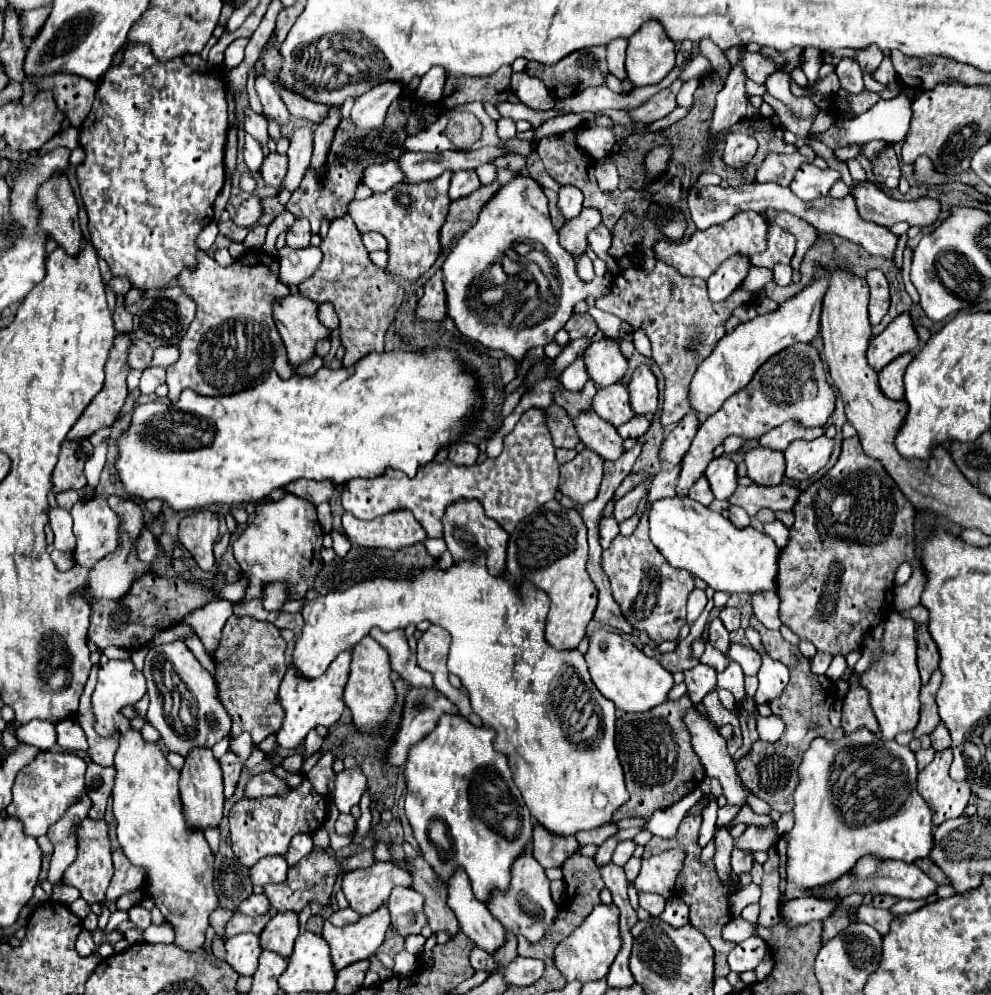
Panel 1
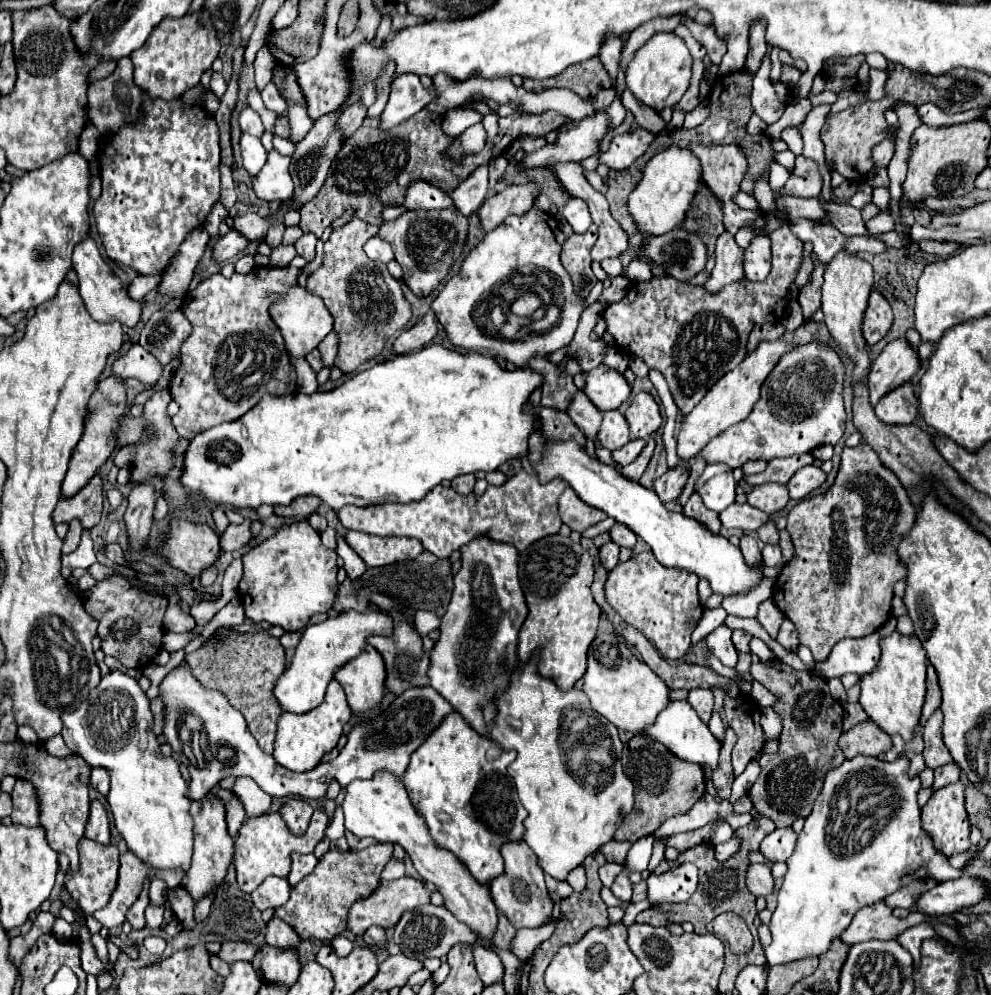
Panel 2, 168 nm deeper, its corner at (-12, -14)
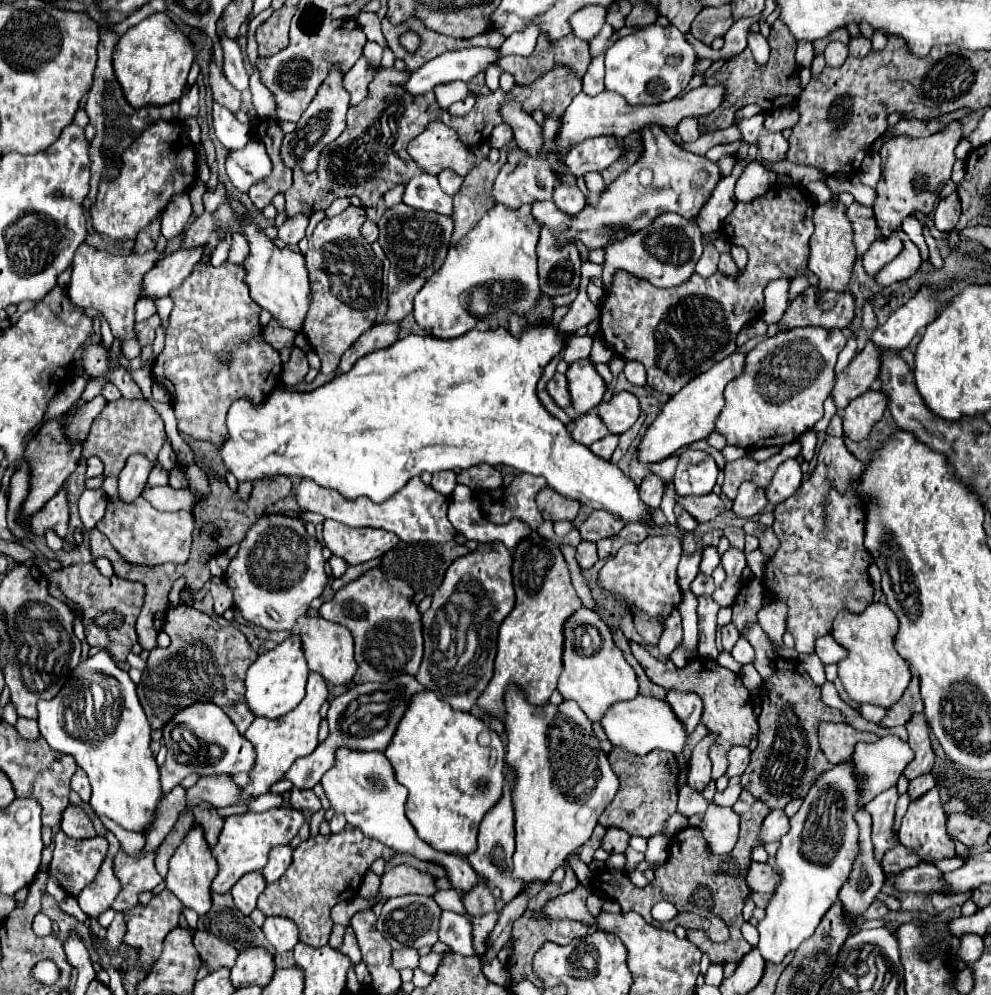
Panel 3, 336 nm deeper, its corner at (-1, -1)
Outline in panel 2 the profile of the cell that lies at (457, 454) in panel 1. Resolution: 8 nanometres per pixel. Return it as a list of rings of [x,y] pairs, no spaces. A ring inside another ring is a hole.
[[[463,474],[463,476],[457,476],[451,486],[459,492],[459,494],[471,494],[473,488],[475,488],[475,474]]]

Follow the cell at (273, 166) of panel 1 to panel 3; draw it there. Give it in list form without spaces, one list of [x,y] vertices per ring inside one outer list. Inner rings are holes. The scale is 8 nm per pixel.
[[[250,139],[244,149],[230,151],[226,157],[226,173],[232,185],[240,191],[248,191],[252,183],[266,179],[270,171],[272,161],[268,159],[264,145],[256,143],[256,139]]]

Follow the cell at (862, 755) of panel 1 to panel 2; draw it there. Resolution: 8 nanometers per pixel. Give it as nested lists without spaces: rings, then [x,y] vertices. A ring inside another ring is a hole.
[[[855,756],[825,774],[823,790],[805,820],[805,828],[797,838],[793,856],[787,860],[789,870],[769,924],[773,942],[765,948],[767,964],[819,956],[829,948],[831,940],[849,926],[857,910],[883,900],[913,880],[935,878],[943,882],[961,876],[961,872],[949,864],[949,858],[935,848],[933,838],[921,828],[921,808],[917,804],[919,790],[921,780],[919,776],[909,776],[907,758],[887,762],[877,756]]]

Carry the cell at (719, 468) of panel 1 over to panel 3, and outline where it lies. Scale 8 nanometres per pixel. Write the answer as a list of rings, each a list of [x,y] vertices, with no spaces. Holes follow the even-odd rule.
[[[684,449],[678,455],[672,483],[678,495],[706,495],[716,485],[716,475],[718,467],[708,453]]]

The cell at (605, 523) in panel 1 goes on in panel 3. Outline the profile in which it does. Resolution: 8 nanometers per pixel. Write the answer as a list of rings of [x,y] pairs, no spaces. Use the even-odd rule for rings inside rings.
[[[580,543],[576,547],[576,561],[582,569],[590,569],[596,561],[598,561],[598,555],[596,555],[596,545],[594,543]]]

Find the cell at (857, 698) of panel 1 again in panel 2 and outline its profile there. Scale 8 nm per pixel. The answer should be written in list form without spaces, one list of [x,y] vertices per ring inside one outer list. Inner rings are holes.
[[[865,720],[851,730],[843,732],[839,738],[839,746],[845,752],[845,758],[853,758],[857,754],[865,756],[881,756],[891,748],[891,738],[873,724],[873,720]]]

